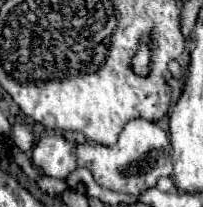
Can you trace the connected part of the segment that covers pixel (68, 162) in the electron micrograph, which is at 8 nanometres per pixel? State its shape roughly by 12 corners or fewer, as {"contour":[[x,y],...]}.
{"contour":[[57,134],[33,146],[45,176],[65,180],[77,168],[75,146]]}

